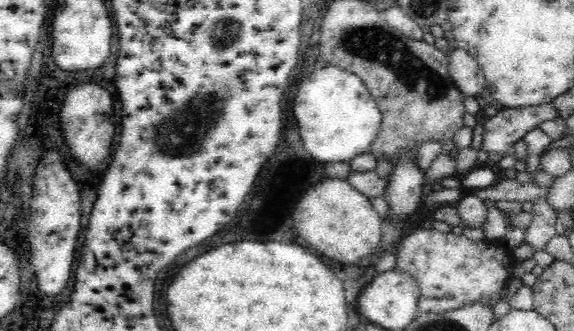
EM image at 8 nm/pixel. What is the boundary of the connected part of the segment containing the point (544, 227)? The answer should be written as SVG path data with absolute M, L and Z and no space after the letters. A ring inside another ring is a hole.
M537 197L533 202L531 224L526 228L524 244L533 250L545 250L548 240L556 234L556 212L547 197Z

